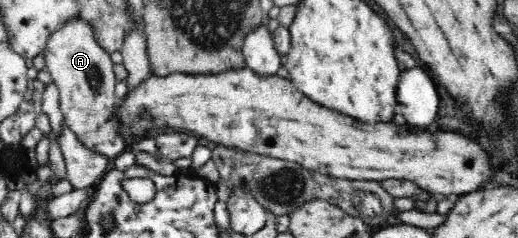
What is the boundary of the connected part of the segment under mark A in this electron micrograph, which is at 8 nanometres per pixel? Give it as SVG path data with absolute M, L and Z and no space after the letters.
M78 17L66 22L50 34L43 53L45 67L59 89L60 112L66 126L88 150L110 159L120 155L124 150L125 136L114 110L114 105L120 103L114 88L114 63L110 60L110 53L96 42L88 22Z

